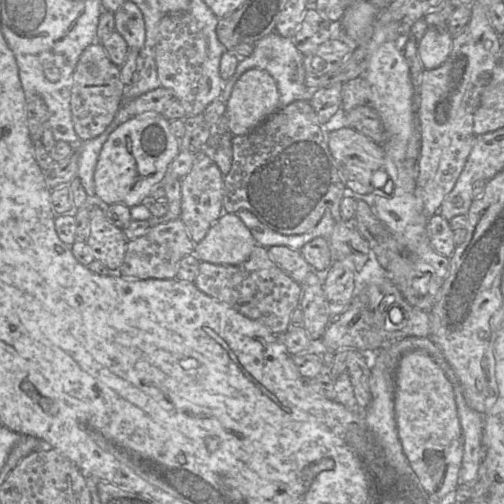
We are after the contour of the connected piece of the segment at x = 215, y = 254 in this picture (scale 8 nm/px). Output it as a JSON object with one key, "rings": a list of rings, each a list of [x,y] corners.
{"rings":[[[222,213],[192,254],[200,262],[236,265],[245,261],[255,246],[254,237],[236,214]]]}

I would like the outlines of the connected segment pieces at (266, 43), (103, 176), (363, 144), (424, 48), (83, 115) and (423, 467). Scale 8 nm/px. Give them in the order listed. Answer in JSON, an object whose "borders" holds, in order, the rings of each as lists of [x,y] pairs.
{"borders":[[[[273,31],[253,44],[253,52],[250,56],[239,58],[235,72],[232,77],[224,83],[224,87],[218,100],[226,104],[236,81],[244,72],[250,69],[265,70],[274,79],[279,94],[280,108],[298,100],[310,102],[314,91],[317,90],[310,89],[304,84],[306,73],[303,68],[303,55],[296,49],[292,39],[282,37]]],[[[143,113],[118,125],[104,142],[97,160],[94,170],[96,198],[104,205],[123,204],[129,208],[143,203],[152,187],[163,180],[167,167],[179,152],[178,144],[179,139],[169,130],[169,120],[160,113]]],[[[341,127],[327,134],[327,144],[342,181],[347,188],[358,194],[373,194],[387,196],[382,188],[374,184],[374,175],[383,170],[386,153],[383,145],[377,144],[370,138],[350,127]]],[[[427,28],[417,43],[417,56],[424,69],[434,69],[447,59],[452,38],[446,29]]],[[[100,42],[87,46],[81,53],[73,72],[73,84],[70,97],[70,110],[75,133],[80,141],[88,141],[102,134],[113,121],[123,103],[125,85],[120,80],[120,69],[111,62]]],[[[412,350],[399,360],[395,372],[394,411],[398,436],[422,491],[431,497],[449,499],[459,485],[463,457],[463,437],[453,387],[445,371],[426,352]]]]}

